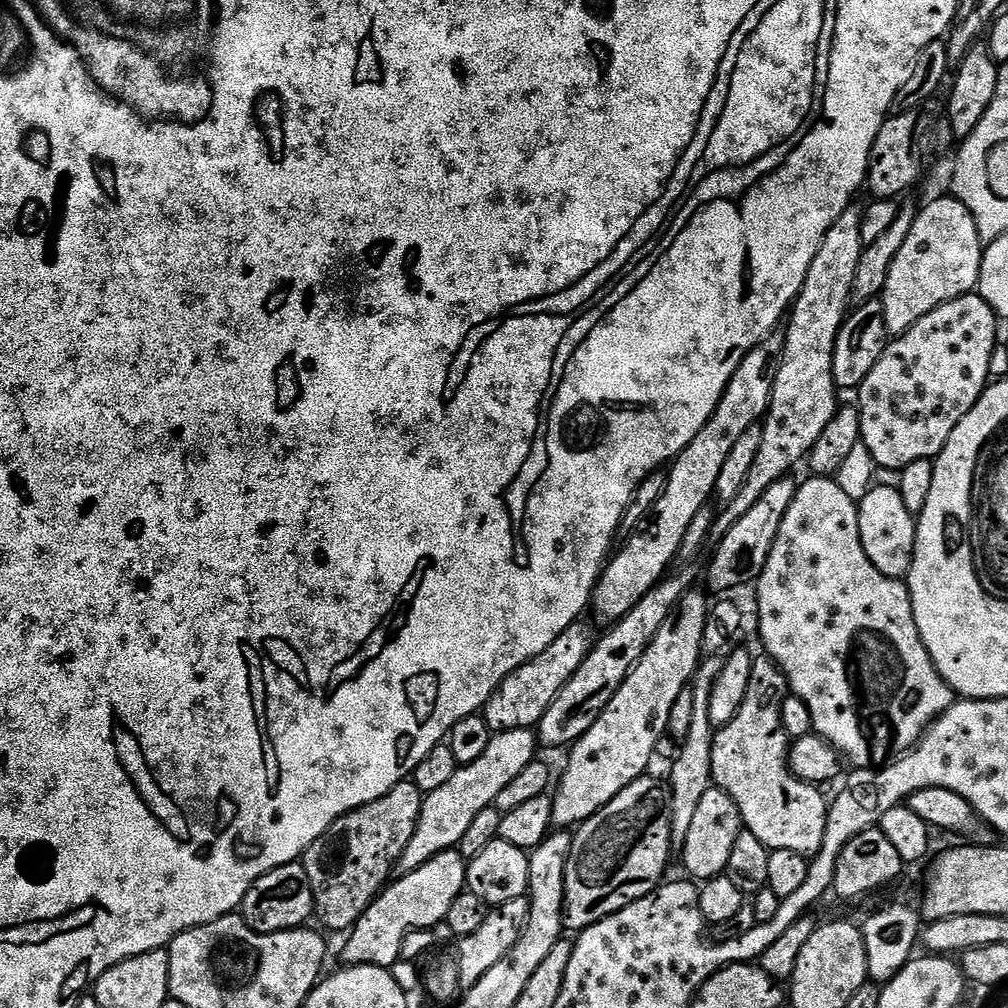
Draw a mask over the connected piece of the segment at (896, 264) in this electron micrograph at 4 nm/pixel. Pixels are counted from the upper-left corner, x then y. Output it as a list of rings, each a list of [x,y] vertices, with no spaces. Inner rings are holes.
[[[945,194],[937,200],[930,201],[917,216],[914,216],[910,230],[906,234],[906,242],[902,242],[902,250],[898,250],[890,266],[890,274],[886,278],[886,286],[882,293],[884,327],[893,337],[902,336],[906,330],[910,330],[910,326],[914,326],[914,322],[918,322],[918,318],[930,314],[930,310],[959,296],[969,295],[980,282],[984,249],[978,226],[970,210],[966,210],[966,206],[962,206],[960,200],[951,194]]]

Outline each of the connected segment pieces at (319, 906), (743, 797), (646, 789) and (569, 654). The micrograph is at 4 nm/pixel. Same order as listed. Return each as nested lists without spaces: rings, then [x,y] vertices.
[[[411,779],[403,780],[382,798],[337,818],[328,827],[326,834],[322,834],[322,838],[318,838],[308,847],[308,851],[302,857],[302,863],[310,878],[314,894],[314,916],[317,921],[320,919],[330,931],[341,934],[347,933],[360,921],[365,910],[389,883],[393,875],[392,868],[394,872],[400,855],[404,853],[410,842],[412,832],[416,828],[416,820],[420,816],[420,807],[423,805],[424,796],[416,789],[416,785]]]
[[[760,654],[752,660],[752,673],[746,694],[730,722],[719,729],[712,738],[710,771],[712,784],[730,794],[744,820],[744,828],[769,850],[794,850],[809,858],[820,852],[826,834],[829,801],[819,787],[799,780],[788,768],[790,737],[780,717],[780,706],[789,691],[787,680],[773,660]]]
[[[652,774],[630,782],[630,786],[621,790],[609,804],[579,825],[572,836],[572,850],[568,853],[564,871],[564,919],[567,927],[579,934],[655,890],[665,879],[668,855],[672,852],[672,831],[669,789],[665,785],[663,788]]]
[[[577,622],[569,626],[542,654],[530,658],[518,670],[514,670],[505,680],[494,690],[494,694],[488,699],[482,709],[482,715],[486,726],[494,734],[505,732],[506,730],[518,730],[519,728],[535,729],[540,723],[540,719],[546,714],[550,702],[570,682],[570,678],[582,666],[582,662],[590,654],[594,643],[594,635],[584,622]]]

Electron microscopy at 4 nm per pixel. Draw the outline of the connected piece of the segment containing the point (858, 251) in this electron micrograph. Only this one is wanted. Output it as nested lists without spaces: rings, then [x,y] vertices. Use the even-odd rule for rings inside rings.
[[[856,206],[848,207],[836,219],[834,226],[830,226],[818,254],[814,254],[814,262],[810,262],[802,290],[786,320],[788,333],[784,336],[784,353],[780,356],[780,364],[778,360],[774,368],[772,397],[768,415],[759,429],[761,432],[758,435],[756,457],[742,490],[738,490],[733,500],[727,501],[725,508],[728,509],[715,517],[714,528],[718,530],[717,533],[728,532],[730,526],[734,526],[734,522],[738,522],[738,518],[742,518],[742,514],[746,514],[746,510],[750,510],[750,506],[762,498],[768,487],[785,479],[791,473],[788,471],[812,451],[822,430],[833,423],[838,389],[832,363],[838,330],[850,311],[848,299],[851,301],[854,296],[852,287],[858,274],[858,262],[866,251],[863,225],[862,212]]]

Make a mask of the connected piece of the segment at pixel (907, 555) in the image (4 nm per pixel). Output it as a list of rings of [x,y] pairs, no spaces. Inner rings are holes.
[[[873,486],[859,500],[858,507],[860,541],[870,562],[874,562],[874,566],[882,574],[893,578],[907,577],[908,568],[912,564],[912,547],[916,544],[917,517],[910,510],[906,510],[906,502],[902,502],[899,487]]]

